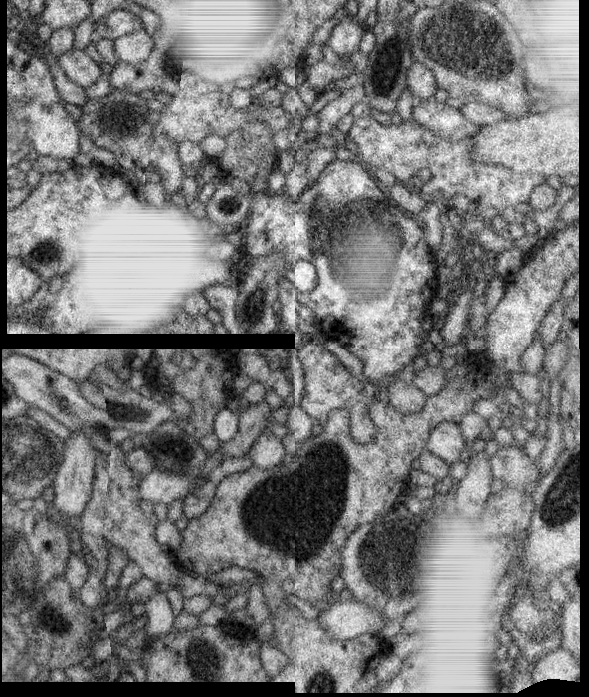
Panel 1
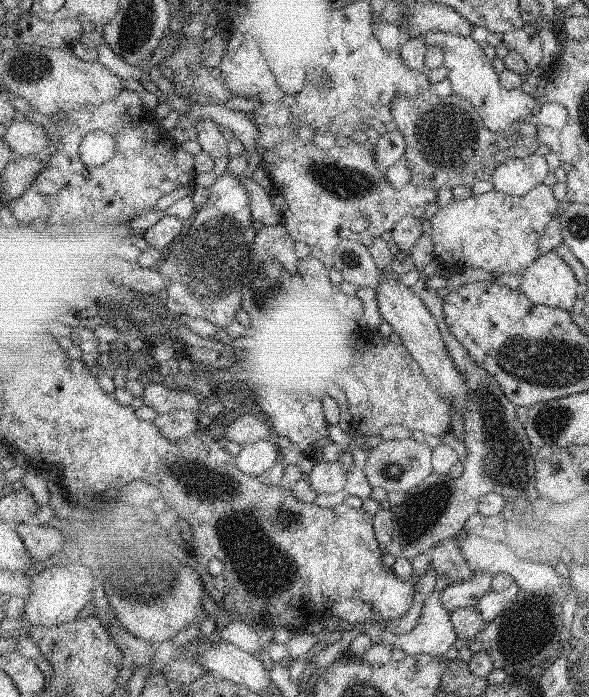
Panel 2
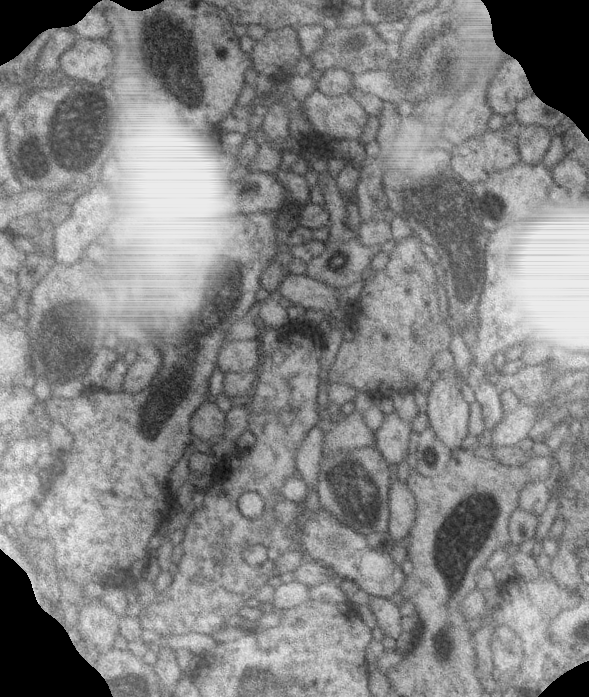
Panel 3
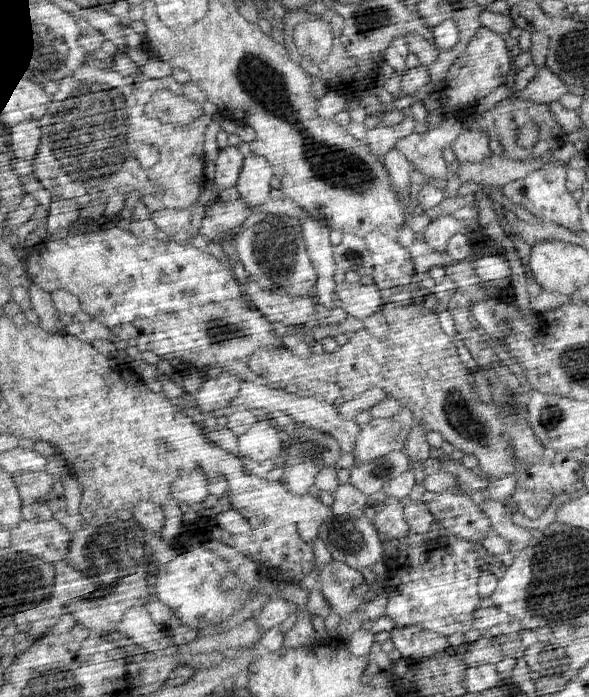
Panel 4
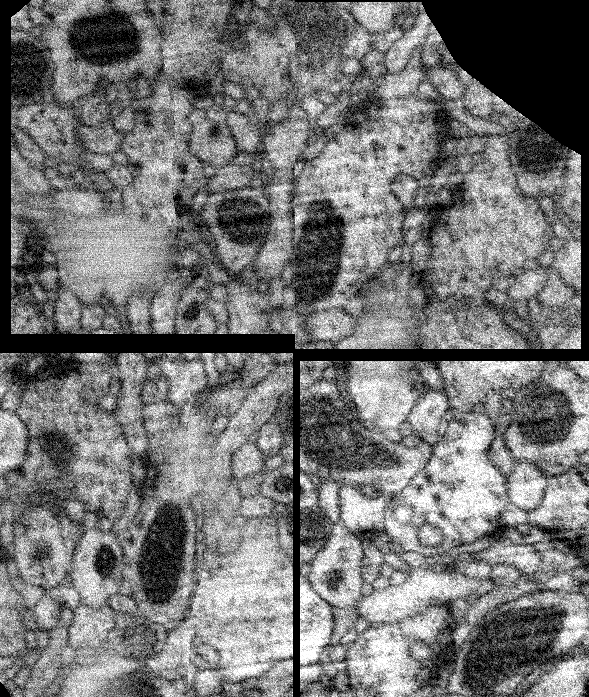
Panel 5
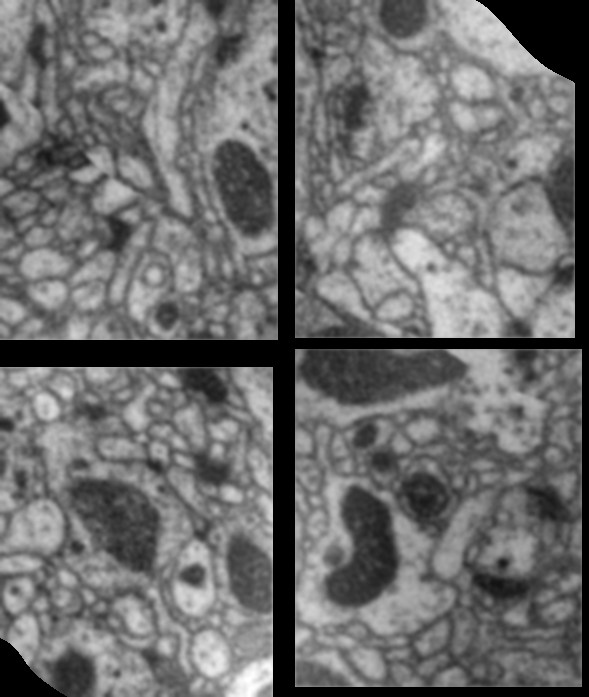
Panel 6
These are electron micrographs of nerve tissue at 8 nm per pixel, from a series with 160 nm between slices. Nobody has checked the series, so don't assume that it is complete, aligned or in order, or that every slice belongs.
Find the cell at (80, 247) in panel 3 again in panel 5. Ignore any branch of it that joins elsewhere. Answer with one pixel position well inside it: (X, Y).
(527, 484)

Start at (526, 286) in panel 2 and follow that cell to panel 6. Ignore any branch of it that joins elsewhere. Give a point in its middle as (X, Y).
(41, 528)

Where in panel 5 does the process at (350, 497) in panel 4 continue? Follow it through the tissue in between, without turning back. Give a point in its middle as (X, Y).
(336, 573)

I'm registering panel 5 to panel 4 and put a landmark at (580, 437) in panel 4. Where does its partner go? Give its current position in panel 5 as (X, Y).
(82, 606)

